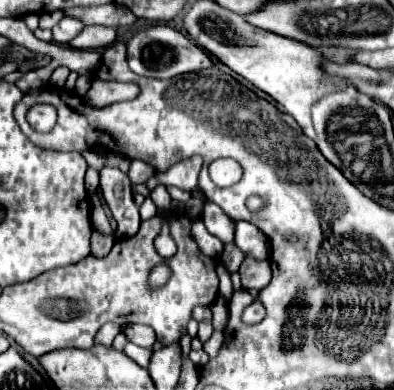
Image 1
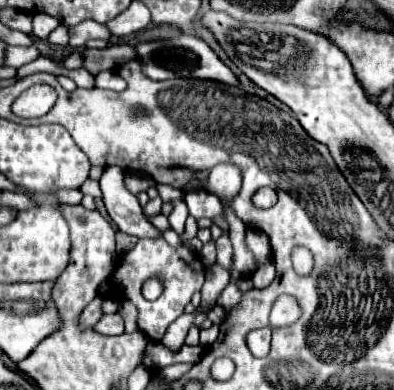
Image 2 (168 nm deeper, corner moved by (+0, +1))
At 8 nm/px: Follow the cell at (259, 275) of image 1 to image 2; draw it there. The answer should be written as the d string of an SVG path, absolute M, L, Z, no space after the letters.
M248 229L248 231L246 231L246 245L248 245L248 249L254 253L256 265L260 267L260 265L268 259L268 255L270 255L268 237L262 235L258 229Z

